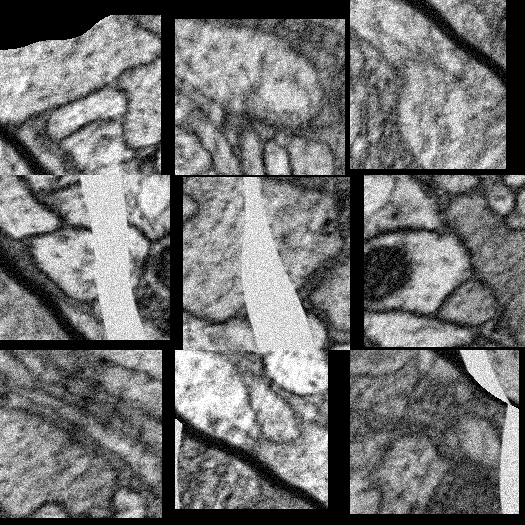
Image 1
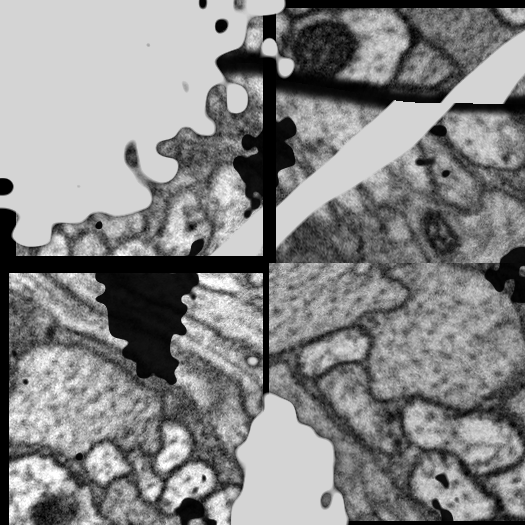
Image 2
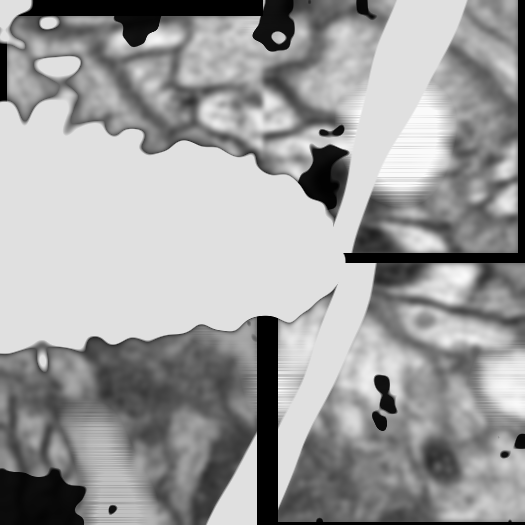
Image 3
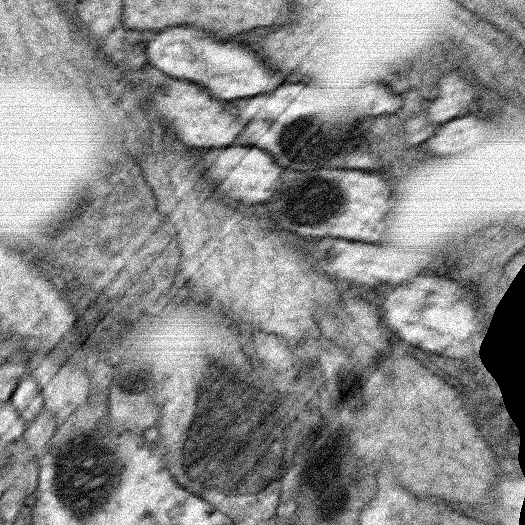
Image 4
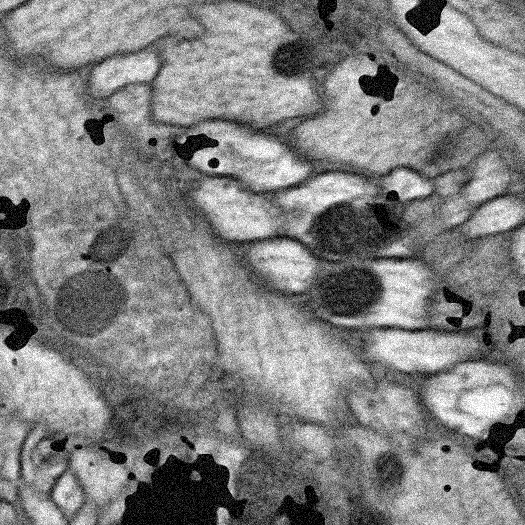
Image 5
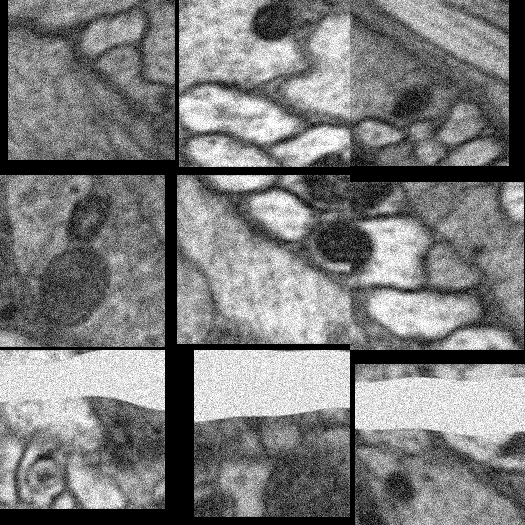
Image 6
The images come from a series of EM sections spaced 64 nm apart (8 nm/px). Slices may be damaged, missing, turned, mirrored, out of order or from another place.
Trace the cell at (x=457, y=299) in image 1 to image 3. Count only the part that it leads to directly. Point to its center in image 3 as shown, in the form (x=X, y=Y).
(x=500, y=300)

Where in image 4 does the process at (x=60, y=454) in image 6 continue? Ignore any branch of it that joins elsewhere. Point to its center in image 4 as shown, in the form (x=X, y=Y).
(x=0, y=388)

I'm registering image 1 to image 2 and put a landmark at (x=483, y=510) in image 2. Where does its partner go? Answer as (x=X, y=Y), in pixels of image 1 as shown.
(x=55, y=222)

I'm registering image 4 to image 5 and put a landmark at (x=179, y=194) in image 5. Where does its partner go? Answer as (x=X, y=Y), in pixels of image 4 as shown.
(x=150, y=99)

